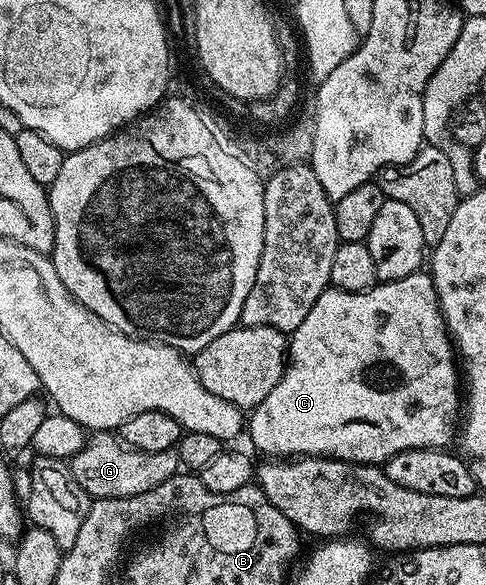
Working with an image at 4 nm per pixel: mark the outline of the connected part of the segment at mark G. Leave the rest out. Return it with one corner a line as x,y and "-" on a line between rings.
109,431
94,432
85,446
71,458
68,466
75,475
75,483
79,483
79,487
83,487
83,491
87,491
93,499
143,495
143,491
151,491
179,473
179,462
173,449
144,453
129,448
120,436

